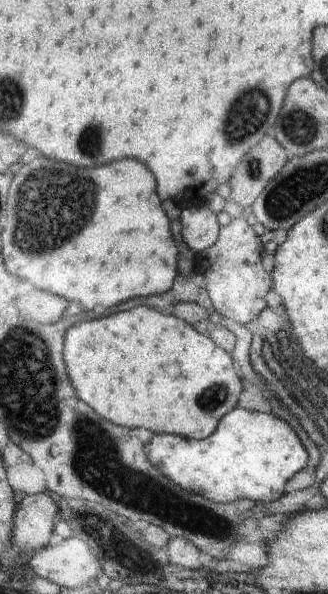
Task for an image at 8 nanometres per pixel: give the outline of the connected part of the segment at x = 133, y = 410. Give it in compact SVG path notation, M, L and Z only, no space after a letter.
M147 306L93 319L67 331L65 361L79 397L101 417L117 425L129 429L147 427L156 434L171 433L195 440L213 436L223 416L238 407L244 390L243 376L233 359L233 355L221 349L213 339L201 335L193 324L173 315L165 317Z

